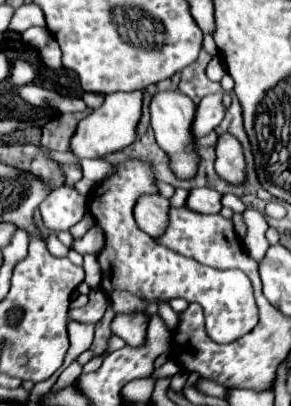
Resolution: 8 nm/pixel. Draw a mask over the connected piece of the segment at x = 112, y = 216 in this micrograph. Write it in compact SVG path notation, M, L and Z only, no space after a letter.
M130 158L114 166L114 174L106 176L100 186L88 196L88 212L106 236L106 244L98 254L102 268L100 288L110 298L116 314L144 312L144 304L170 302L172 298L184 298L198 302L204 308L206 332L216 342L232 342L242 338L258 324L258 306L254 302L252 284L242 270L214 270L196 260L184 260L174 250L154 242L134 222L134 204L150 192L158 192L156 176L150 162Z

